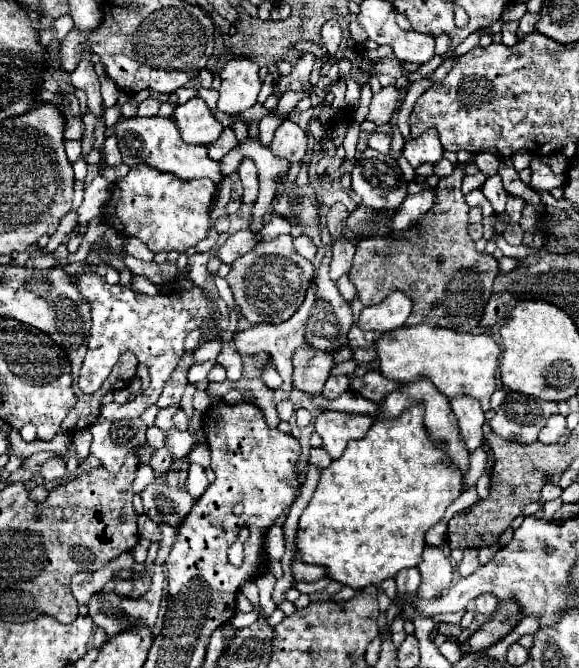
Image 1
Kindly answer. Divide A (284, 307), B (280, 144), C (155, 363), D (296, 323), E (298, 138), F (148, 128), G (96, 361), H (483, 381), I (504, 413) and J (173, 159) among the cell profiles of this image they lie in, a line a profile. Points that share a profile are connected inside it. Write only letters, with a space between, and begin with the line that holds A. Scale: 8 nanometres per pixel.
A
B E
C G
D
F J
H
I

